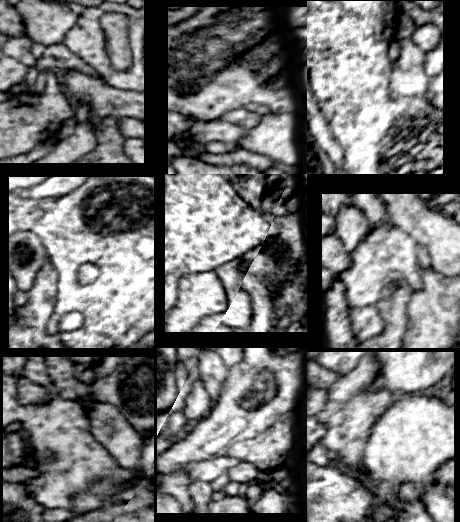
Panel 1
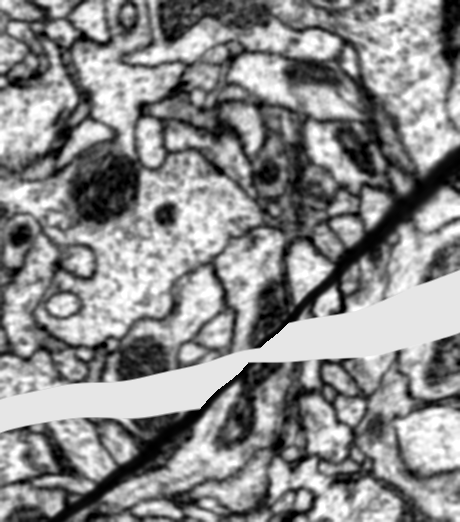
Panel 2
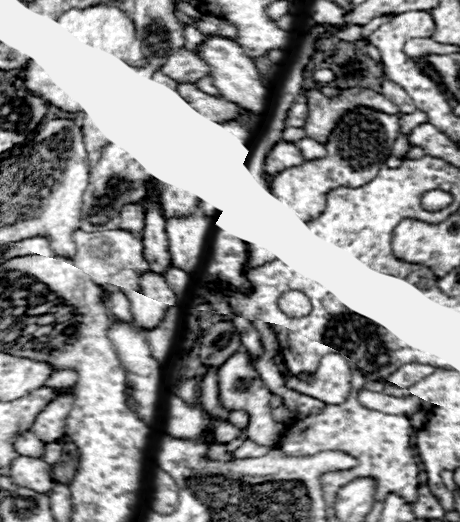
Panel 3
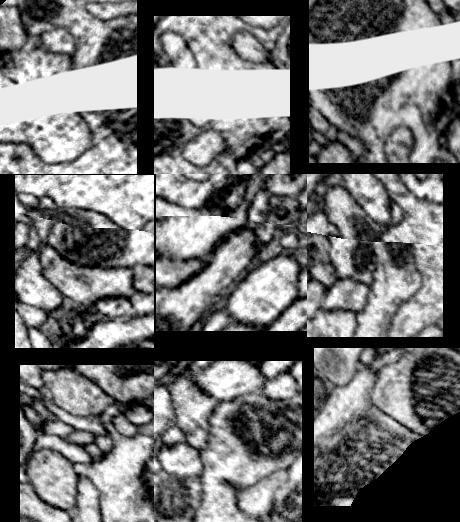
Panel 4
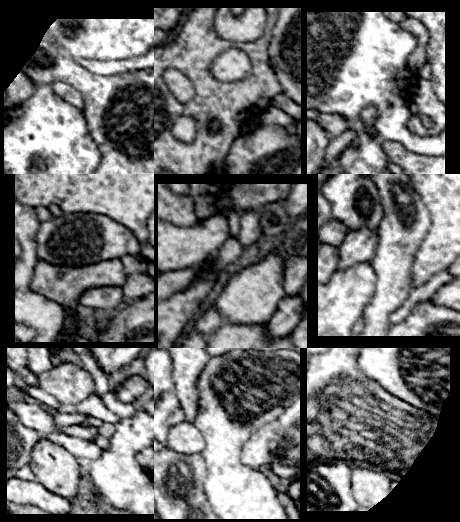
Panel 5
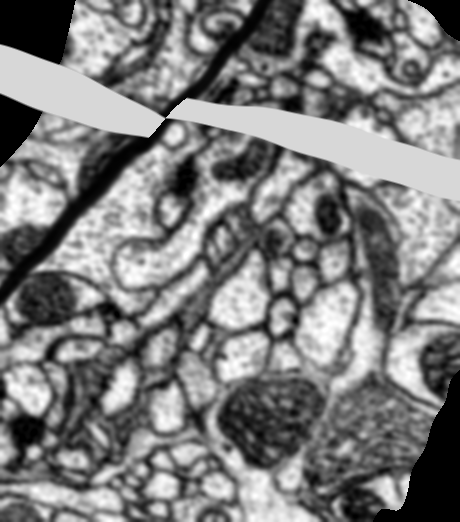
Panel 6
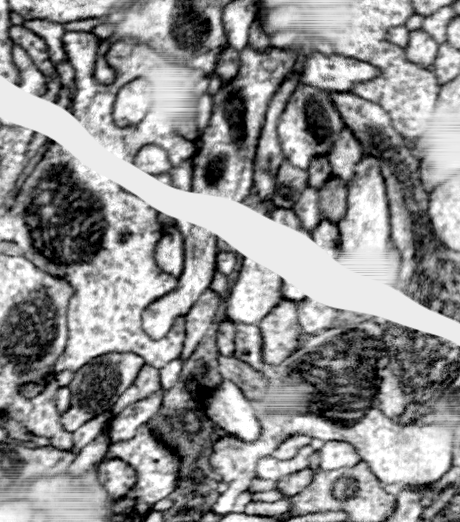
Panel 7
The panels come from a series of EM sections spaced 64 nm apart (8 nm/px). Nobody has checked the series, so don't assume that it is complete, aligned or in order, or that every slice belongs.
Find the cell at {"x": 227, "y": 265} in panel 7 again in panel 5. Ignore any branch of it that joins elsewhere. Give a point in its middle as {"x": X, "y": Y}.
{"x": 250, "y": 233}

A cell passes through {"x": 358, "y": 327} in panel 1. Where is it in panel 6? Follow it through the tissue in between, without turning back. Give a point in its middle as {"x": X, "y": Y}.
{"x": 284, "y": 357}

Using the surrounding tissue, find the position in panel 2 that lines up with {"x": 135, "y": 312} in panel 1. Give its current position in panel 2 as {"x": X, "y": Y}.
{"x": 132, "y": 306}

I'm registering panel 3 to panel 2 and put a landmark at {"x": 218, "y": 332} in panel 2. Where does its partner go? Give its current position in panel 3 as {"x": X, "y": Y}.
{"x": 287, "y": 153}

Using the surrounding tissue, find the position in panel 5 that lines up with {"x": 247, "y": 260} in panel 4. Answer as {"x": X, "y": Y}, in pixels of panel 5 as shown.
{"x": 223, "y": 273}

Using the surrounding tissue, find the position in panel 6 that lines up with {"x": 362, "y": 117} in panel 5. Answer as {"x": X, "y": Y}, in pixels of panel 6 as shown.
{"x": 340, "y": 75}

